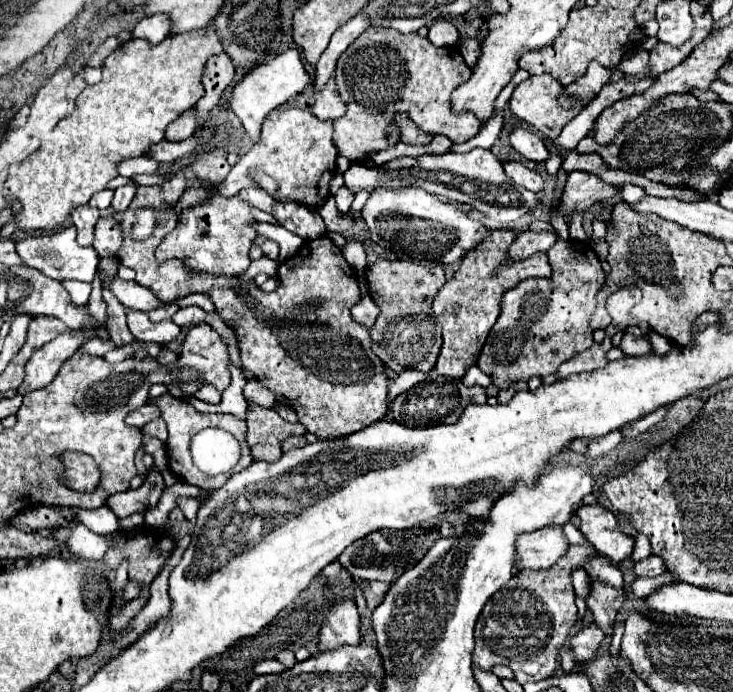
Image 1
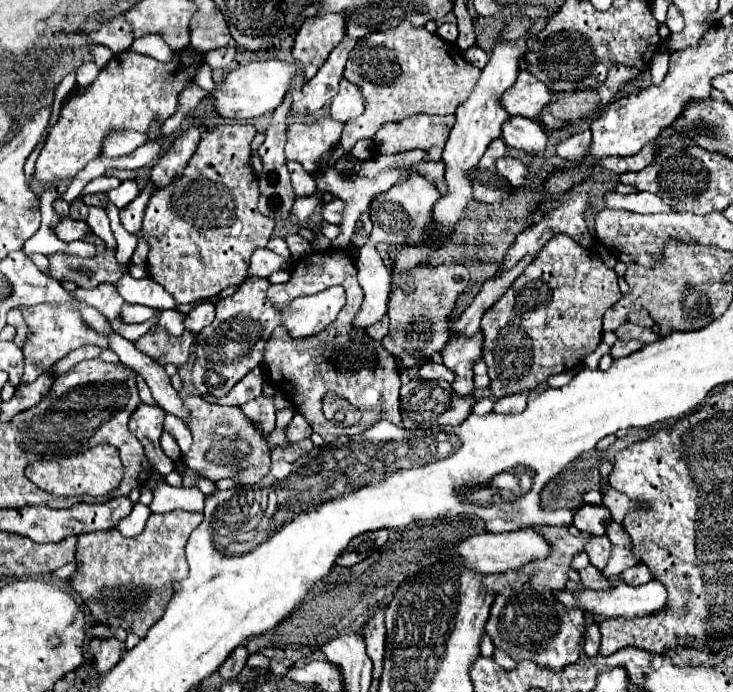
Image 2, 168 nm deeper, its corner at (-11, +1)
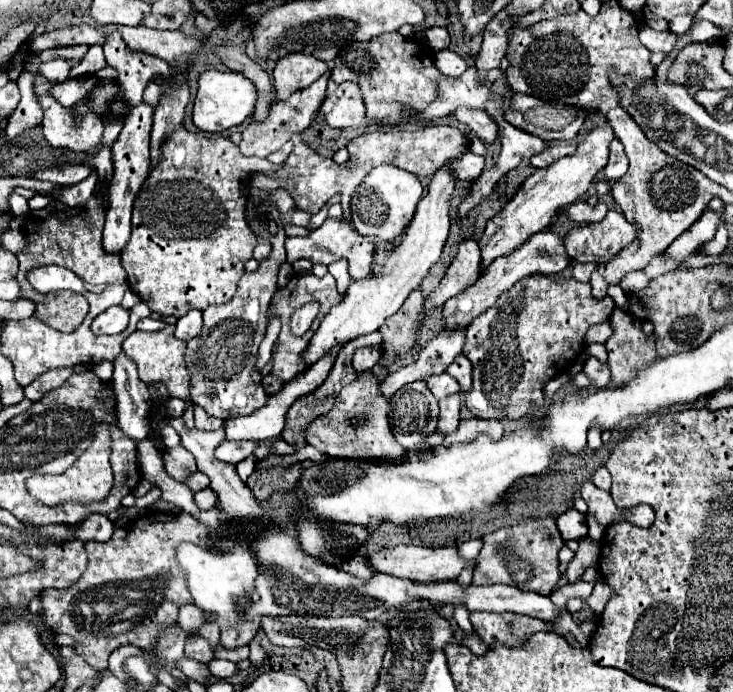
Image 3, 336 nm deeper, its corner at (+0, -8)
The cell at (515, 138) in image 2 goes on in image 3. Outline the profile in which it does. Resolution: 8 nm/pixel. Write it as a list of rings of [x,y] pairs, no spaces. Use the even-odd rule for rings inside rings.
[[[457,108],[453,112],[453,118],[467,126],[473,134],[477,134],[483,142],[493,142],[497,138],[497,124],[483,112],[483,110],[471,110],[471,108]]]

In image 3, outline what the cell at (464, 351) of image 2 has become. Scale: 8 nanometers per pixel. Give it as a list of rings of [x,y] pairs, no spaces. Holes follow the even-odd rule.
[[[459,394],[439,400],[439,408],[441,408],[441,414],[439,414],[439,422],[437,422],[437,432],[439,434],[455,432],[459,426],[459,408],[461,408]]]

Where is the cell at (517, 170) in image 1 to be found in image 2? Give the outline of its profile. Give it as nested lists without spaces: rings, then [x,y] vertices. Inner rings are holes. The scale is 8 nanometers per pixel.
[[[502,157],[500,161],[496,161],[498,173],[502,177],[506,177],[514,187],[520,187],[526,183],[526,175],[528,175],[528,165],[524,165],[520,159],[514,157]]]

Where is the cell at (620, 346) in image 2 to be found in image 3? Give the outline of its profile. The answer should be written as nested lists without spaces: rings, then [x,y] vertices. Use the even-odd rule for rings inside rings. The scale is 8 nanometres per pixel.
[[[589,356],[585,360],[585,366],[583,366],[583,372],[585,376],[589,378],[591,386],[595,388],[605,388],[609,384],[609,378],[611,378],[611,372],[609,372],[609,366],[607,364],[601,364],[597,358]]]

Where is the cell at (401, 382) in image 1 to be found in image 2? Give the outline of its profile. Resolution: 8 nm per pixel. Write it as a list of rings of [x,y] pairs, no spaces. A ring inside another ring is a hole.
[[[432,361],[418,367],[418,377],[420,379],[444,379],[448,383],[452,383],[454,379],[454,375],[442,363],[432,363]]]

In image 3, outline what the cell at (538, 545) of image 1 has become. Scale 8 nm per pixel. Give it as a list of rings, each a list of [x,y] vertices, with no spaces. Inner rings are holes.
[[[399,544],[395,548],[381,548],[379,552],[373,552],[369,556],[369,566],[373,572],[383,572],[395,578],[407,578],[413,582],[443,582],[443,580],[455,580],[461,570],[465,568],[465,562],[459,558],[455,548],[425,548],[425,546],[405,546]]]

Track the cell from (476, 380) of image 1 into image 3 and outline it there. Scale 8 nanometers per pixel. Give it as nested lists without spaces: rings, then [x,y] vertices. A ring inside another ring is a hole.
[[[459,354],[453,360],[453,364],[447,368],[447,372],[459,382],[461,390],[469,390],[469,386],[471,386],[471,366],[469,366],[469,360],[463,354]]]

